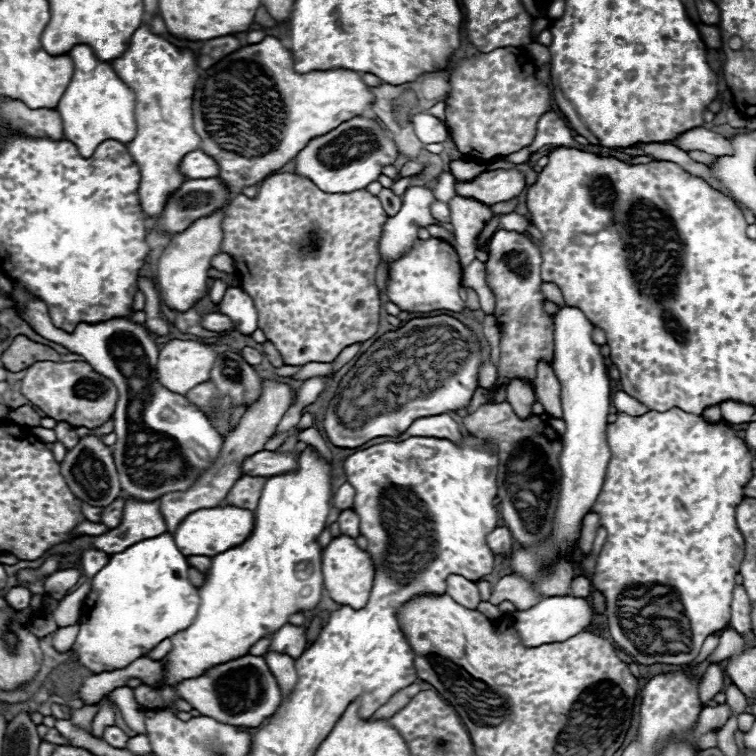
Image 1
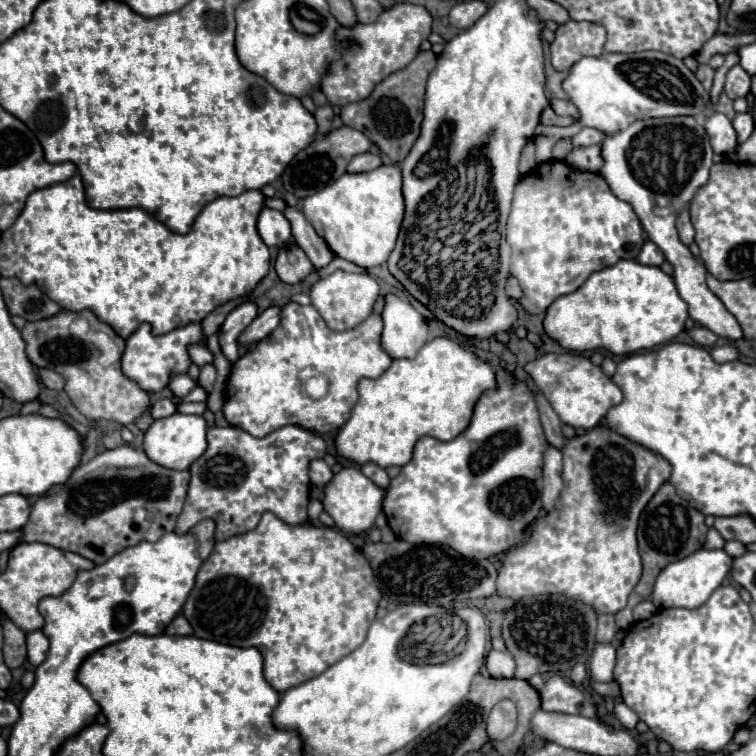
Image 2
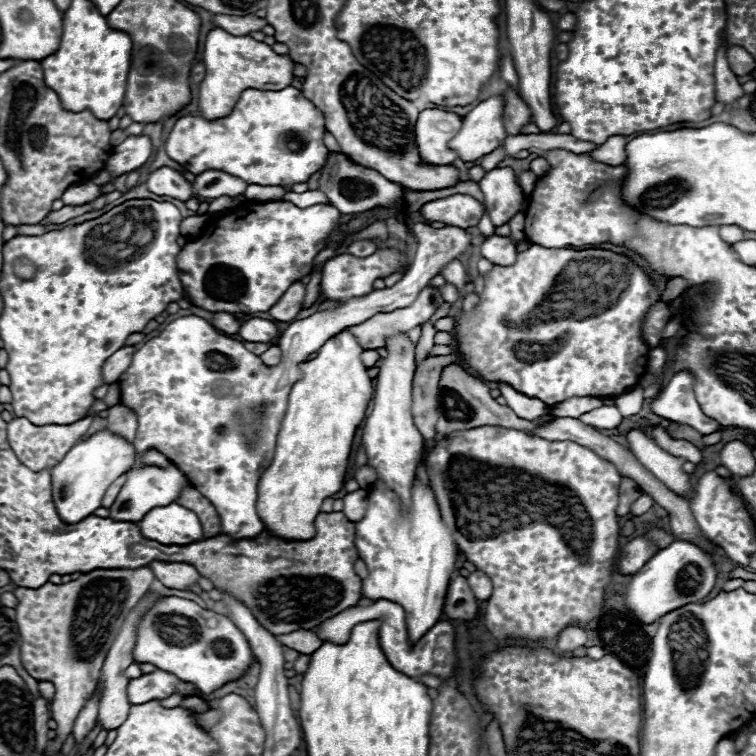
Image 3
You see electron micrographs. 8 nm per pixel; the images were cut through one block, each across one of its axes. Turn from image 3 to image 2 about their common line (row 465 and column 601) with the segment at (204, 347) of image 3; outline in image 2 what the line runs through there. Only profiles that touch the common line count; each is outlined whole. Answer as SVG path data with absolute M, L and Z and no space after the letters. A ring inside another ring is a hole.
M582 128L574 136L574 146L592 146L592 144L600 144L602 140L604 140L604 136L600 132L596 132L594 128ZM552 160L552 162L544 162L544 164L538 164L530 174L522 176L522 180L518 182L516 186L516 192L514 192L514 200L512 200L512 212L510 212L510 218L508 218L508 244L512 244L512 250L514 250L514 262L512 262L512 276L520 282L522 290L524 290L524 296L522 296L522 306L530 312L530 314L538 314L538 312L544 312L558 296L564 296L568 292L574 292L576 288L580 288L580 284L586 282L586 278L602 268L608 268L608 266L614 266L618 260L636 260L642 246L644 246L644 234L642 234L642 224L636 216L636 212L632 210L632 206L628 202L622 202L618 200L612 192L610 192L610 186L608 182L600 176L600 174L594 174L594 172L582 172L582 170L576 170L576 168L570 168L566 162L558 162L558 160Z

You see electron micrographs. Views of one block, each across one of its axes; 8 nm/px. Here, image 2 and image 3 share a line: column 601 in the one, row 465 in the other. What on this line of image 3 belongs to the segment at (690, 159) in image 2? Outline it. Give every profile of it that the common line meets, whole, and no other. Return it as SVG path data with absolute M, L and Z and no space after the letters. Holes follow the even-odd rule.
M170 464L168 468L158 468L158 466L142 466L138 470L128 470L128 480L122 486L120 494L116 496L116 502L110 506L110 518L116 522L140 522L140 518L144 518L144 514L148 514L148 510L156 508L156 506L168 506L172 504L182 486L190 486L188 478L174 466Z

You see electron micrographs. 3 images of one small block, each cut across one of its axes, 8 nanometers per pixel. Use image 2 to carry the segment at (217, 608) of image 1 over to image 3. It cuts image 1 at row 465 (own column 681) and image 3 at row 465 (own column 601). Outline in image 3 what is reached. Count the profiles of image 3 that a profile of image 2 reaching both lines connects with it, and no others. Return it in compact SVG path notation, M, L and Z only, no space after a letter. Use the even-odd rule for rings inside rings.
M346 328L340 334L332 336L316 352L312 360L300 364L302 378L290 390L288 408L278 432L274 460L268 466L268 470L260 476L260 482L258 482L258 504L256 504L258 514L264 520L264 526L270 528L270 532L274 532L280 538L310 540L316 534L314 518L320 512L322 500L336 494L342 488L342 482L348 470L354 432L362 424L368 402L374 392L372 378L368 376L368 368L362 364L362 358L360 358L362 352L364 348L358 344L354 334Z

